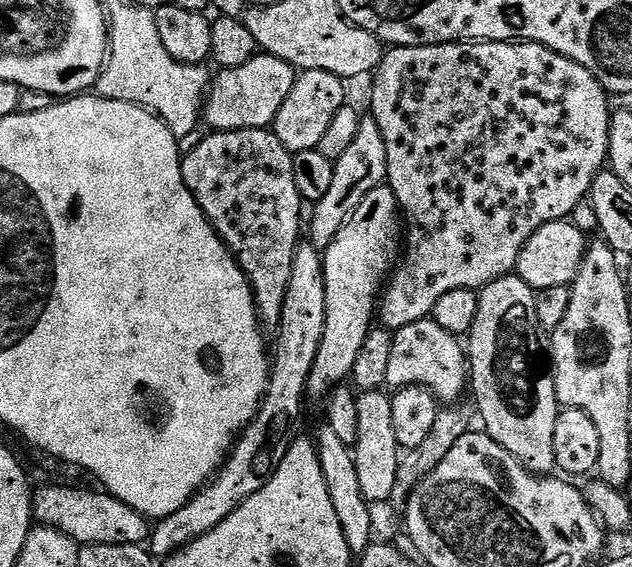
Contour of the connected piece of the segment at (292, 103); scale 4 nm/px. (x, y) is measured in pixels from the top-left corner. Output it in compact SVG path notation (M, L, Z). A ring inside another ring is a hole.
M309 68L301 71L286 102L282 102L282 110L278 110L274 121L274 131L282 146L286 146L293 154L311 148L319 149L322 138L326 135L326 129L334 119L334 114L338 114L338 110L345 107L344 84L345 81L341 77L326 70Z

